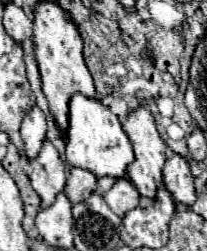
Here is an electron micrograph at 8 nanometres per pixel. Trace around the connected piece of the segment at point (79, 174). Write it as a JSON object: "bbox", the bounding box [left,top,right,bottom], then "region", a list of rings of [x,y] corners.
{"bbox":[64,167,98,203],"region":[[[72,167],[68,173],[68,181],[64,187],[64,193],[72,203],[80,203],[82,199],[88,199],[90,193],[94,193],[98,187],[98,177],[82,167]]]}

